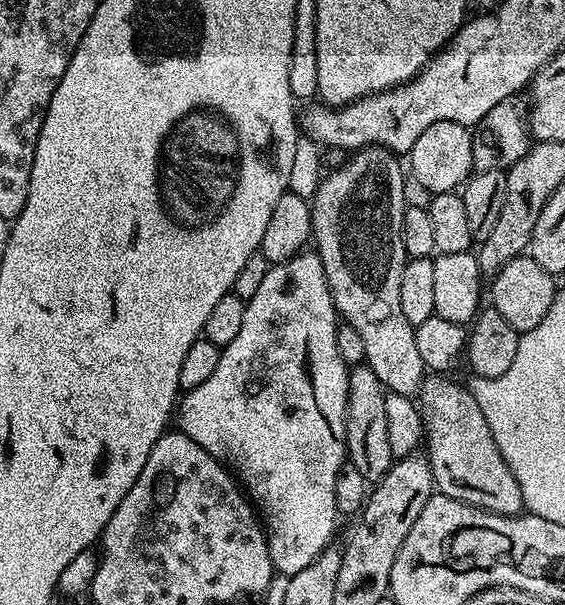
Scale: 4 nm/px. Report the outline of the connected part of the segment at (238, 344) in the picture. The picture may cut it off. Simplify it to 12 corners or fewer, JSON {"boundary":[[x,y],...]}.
{"boundary":[[317,250],[264,273],[176,423],[279,576],[331,546],[350,372]]}

